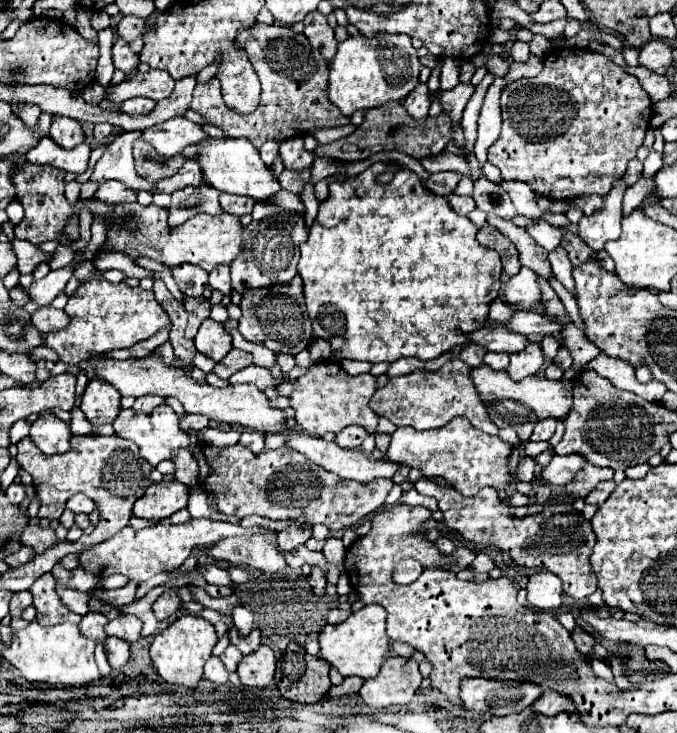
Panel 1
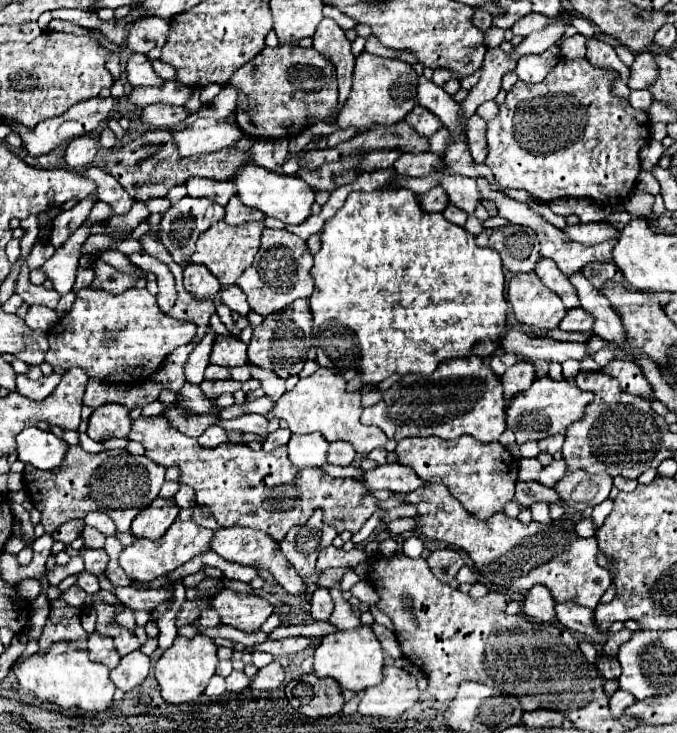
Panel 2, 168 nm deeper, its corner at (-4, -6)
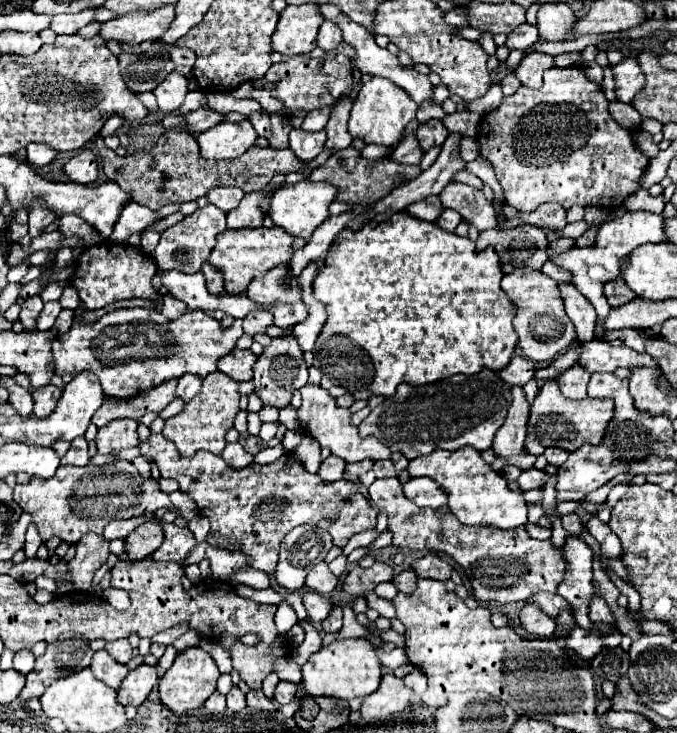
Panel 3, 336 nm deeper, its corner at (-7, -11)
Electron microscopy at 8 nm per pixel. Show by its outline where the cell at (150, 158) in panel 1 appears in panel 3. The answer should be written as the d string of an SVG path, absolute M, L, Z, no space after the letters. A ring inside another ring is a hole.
M167 129L159 137L159 143L153 149L139 151L127 157L117 157L115 151L105 147L101 137L93 139L93 145L99 151L105 175L111 181L115 181L123 191L127 191L135 203L141 203L153 211L161 209L167 203L195 201L207 195L211 187L239 187L245 193L261 191L269 185L273 175L303 171L307 165L299 161L291 149L273 149L273 147L251 147L237 159L227 159L221 163L217 163L215 159L209 161L199 155L195 135L181 129Z

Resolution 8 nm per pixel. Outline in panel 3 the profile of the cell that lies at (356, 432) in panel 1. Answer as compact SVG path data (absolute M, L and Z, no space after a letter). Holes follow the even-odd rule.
M331 455L331 457L327 457L327 459L321 463L317 475L319 475L323 481L343 479L343 475L345 475L345 461L339 459L339 457L335 457L335 455Z

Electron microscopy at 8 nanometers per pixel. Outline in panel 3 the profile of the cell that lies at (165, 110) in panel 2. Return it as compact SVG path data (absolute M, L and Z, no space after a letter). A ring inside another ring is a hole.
M197 109L197 111L191 111L187 115L183 115L187 119L187 131L191 133L201 133L201 131L207 131L209 127L215 127L219 123L223 123L225 115L215 111L215 109Z

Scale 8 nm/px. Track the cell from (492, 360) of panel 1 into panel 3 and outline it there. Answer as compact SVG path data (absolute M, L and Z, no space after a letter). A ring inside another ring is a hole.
M513 357L511 359L511 363L505 367L505 369L501 369L499 371L499 377L503 379L503 381L507 381L509 385L519 385L519 387L523 387L531 377L533 377L533 373L535 373L535 367L533 367L533 363L527 359L527 357Z

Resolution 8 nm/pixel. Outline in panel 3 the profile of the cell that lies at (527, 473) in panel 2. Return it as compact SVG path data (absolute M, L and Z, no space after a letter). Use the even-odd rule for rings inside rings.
M513 387L513 405L503 427L497 431L493 439L495 455L503 457L507 465L515 465L519 469L529 469L535 463L533 455L527 455L523 445L527 437L527 419L529 419L529 405L525 401L525 393L521 387Z

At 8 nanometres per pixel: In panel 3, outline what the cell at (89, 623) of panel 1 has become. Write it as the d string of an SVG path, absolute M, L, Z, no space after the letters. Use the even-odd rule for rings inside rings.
M103 649L103 651L97 651L93 655L93 661L91 661L91 671L93 675L103 681L105 685L109 685L111 689L119 689L125 675L129 673L129 669L117 661L111 659L111 655Z

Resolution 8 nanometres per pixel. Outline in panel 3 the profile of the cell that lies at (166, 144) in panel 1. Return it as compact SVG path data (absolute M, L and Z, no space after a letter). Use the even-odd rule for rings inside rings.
M225 121L209 131L199 133L199 147L205 159L235 159L255 145L257 137L259 135L249 121Z

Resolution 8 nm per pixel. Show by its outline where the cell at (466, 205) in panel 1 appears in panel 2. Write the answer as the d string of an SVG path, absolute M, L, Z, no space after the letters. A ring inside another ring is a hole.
M448 204L446 210L444 210L444 216L446 216L450 222L454 222L454 224L464 226L464 222L466 222L466 218L468 218L470 214L466 214L464 210L458 210L458 208L454 208L452 204Z

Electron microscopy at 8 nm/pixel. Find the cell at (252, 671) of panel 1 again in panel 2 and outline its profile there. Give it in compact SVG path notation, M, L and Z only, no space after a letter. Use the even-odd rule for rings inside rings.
M270 662L268 666L260 668L256 676L250 680L252 690L276 690L284 682L284 670L280 662Z

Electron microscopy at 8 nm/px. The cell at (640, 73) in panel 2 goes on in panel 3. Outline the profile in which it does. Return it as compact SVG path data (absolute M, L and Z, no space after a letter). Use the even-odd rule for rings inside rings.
M625 57L619 65L615 65L613 77L615 77L615 95L621 103L631 103L635 93L645 85L645 75L641 73L637 59L633 57Z

